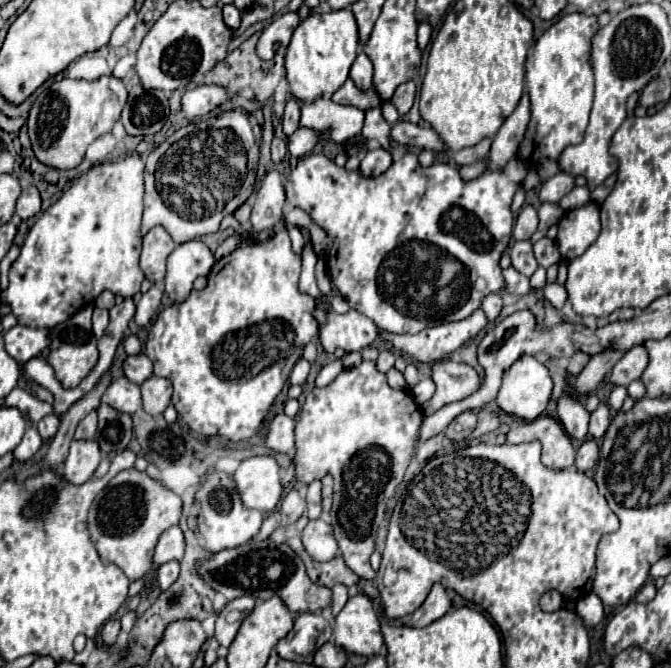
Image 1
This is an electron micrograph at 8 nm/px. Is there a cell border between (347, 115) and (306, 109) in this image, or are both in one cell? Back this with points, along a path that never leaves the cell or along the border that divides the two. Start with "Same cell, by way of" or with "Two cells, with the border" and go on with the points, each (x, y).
Same cell, by way of (315, 119)

